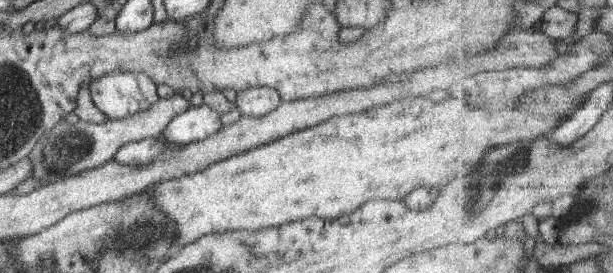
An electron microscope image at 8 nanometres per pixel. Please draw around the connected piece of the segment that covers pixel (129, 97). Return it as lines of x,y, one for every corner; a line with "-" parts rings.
147,73
104,74
89,82
91,99
109,119
121,119
149,109
161,99
157,86

